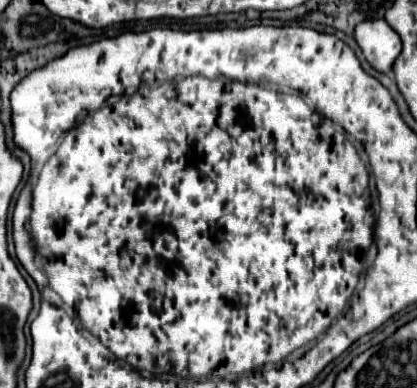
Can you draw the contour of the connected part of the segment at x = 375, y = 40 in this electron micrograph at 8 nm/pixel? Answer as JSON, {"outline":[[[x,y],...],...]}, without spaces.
{"outline":[[[365,20],[355,28],[355,40],[365,60],[383,74],[393,72],[395,58],[401,54],[401,38],[385,20]]]}

